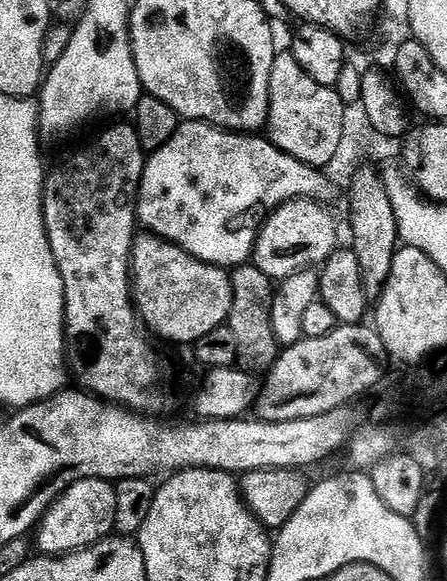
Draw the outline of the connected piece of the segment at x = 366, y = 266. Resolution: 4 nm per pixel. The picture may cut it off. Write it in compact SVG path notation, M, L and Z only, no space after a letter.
M359 165L349 175L351 176L349 245L356 252L356 260L360 263L360 276L364 280L367 299L374 300L386 287L386 281L392 270L394 253L400 249L400 239L396 212L392 208L390 199L390 186L373 170L375 167L370 166Z

